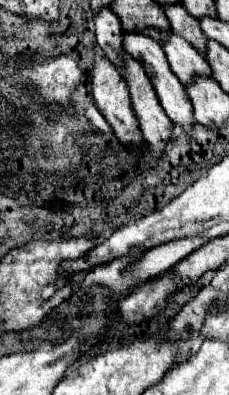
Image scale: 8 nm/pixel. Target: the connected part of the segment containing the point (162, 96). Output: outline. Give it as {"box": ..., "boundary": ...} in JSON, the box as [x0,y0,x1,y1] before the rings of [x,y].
{"box":[123,34,195,132],"boundary":[[[125,34],[123,38],[123,44],[125,44],[125,52],[129,52],[147,72],[157,96],[159,96],[159,102],[165,110],[165,114],[171,118],[173,124],[181,126],[185,132],[189,132],[189,128],[193,128],[195,120],[193,120],[193,106],[189,104],[189,96],[185,96],[185,88],[183,84],[179,82],[177,76],[173,76],[173,70],[169,68],[169,62],[165,60],[165,52],[161,52],[161,44],[155,42],[153,38],[149,36],[143,36],[143,34]]]}

